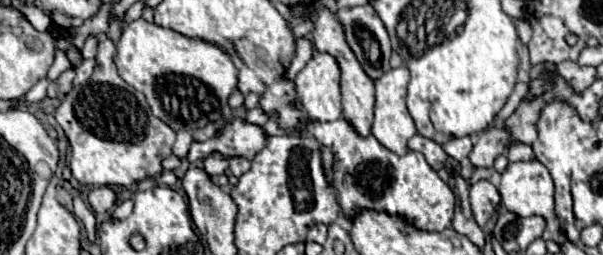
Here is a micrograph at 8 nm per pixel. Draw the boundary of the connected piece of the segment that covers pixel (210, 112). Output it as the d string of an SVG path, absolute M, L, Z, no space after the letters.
M142 17L122 27L120 39L116 41L114 63L120 77L144 93L152 113L174 131L186 129L192 133L218 121L230 93L236 89L238 71L220 47L184 37Z

